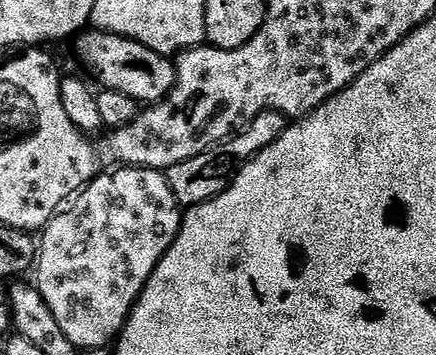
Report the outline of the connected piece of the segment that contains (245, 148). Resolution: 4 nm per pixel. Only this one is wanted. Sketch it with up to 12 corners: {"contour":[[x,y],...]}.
{"contour":[[264,111],[247,128],[165,170],[179,205],[199,205],[284,135]]}

